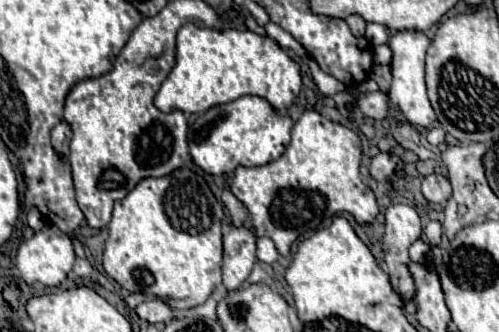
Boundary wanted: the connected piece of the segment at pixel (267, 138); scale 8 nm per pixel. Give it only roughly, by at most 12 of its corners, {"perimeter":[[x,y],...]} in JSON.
{"perimeter":[[245,95],[187,133],[205,173],[275,161],[293,121]]}

